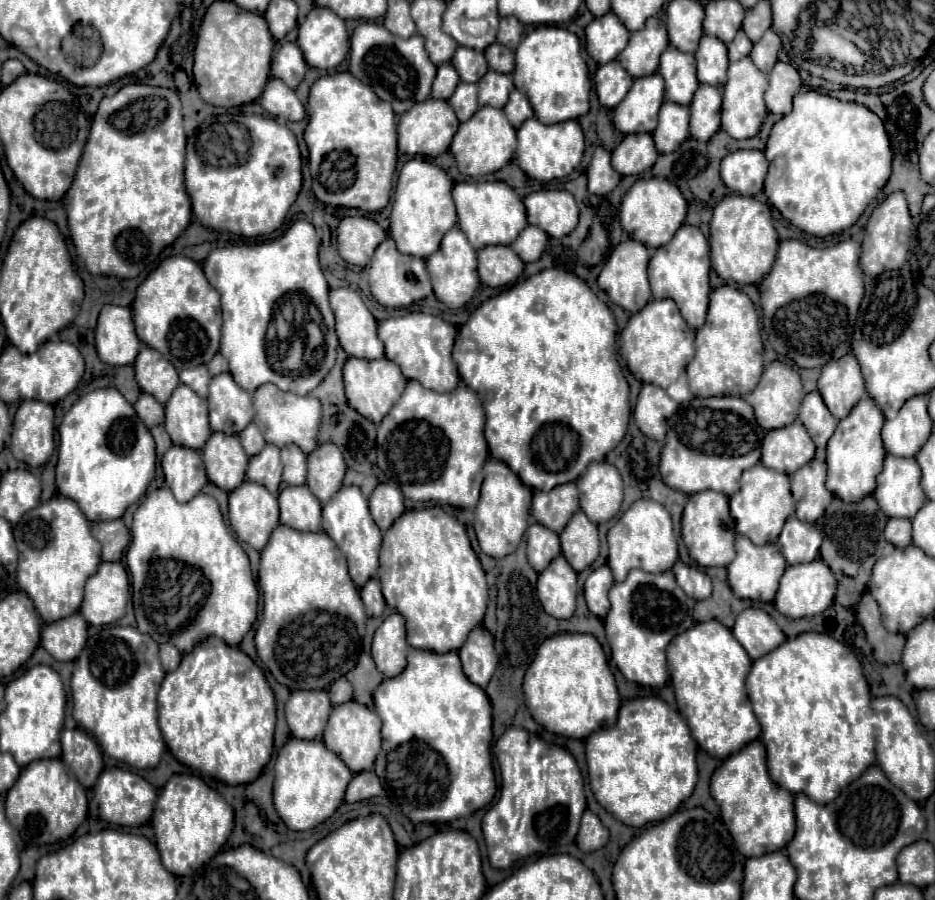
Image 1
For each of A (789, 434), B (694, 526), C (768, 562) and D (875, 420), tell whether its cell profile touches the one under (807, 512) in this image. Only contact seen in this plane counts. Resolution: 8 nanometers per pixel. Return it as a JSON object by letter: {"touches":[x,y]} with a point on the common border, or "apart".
{"A":{"touches":[800,467]},"B":"apart","C":"apart","D":{"touches":[829,491]}}

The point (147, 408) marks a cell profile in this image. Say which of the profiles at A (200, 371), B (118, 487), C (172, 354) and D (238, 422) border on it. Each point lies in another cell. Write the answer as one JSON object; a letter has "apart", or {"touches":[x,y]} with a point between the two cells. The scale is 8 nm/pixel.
{"A":"apart","B":{"touches":[140,417]},"C":"apart","D":"apart"}

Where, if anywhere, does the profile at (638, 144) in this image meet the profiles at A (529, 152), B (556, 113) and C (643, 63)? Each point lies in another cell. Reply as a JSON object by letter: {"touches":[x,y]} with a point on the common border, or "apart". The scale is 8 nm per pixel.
{"A":"apart","B":"apart","C":"apart"}

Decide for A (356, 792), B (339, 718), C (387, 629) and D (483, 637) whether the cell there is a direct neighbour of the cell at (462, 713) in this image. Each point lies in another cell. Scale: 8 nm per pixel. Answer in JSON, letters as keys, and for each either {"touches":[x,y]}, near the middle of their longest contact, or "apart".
{"A":{"touches":[380,780]},"B":{"touches":[380,736]},"C":{"touches":[404,667]},"D":{"touches":[466,675]}}

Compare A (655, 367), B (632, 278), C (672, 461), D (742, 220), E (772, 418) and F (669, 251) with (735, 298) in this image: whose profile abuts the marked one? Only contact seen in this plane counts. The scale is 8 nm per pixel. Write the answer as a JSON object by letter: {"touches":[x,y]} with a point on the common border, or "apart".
{"A":{"touches":[693,351]},"B":"apart","C":{"touches":[719,395]},"D":{"touches":[733,284]},"E":{"touches":[757,382]},"F":{"touches":[706,311]}}

